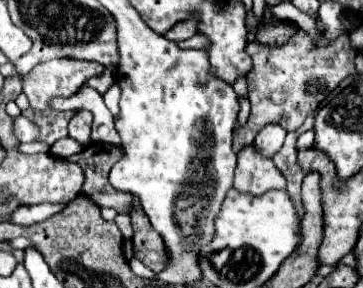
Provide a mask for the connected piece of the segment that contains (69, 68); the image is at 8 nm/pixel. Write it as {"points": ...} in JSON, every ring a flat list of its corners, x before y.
{"points":[[53,58,25,74,21,78,21,84,33,110,49,110,51,108,49,102,55,96,57,98,73,96,85,80,101,76,103,70,105,66,99,62]]}

